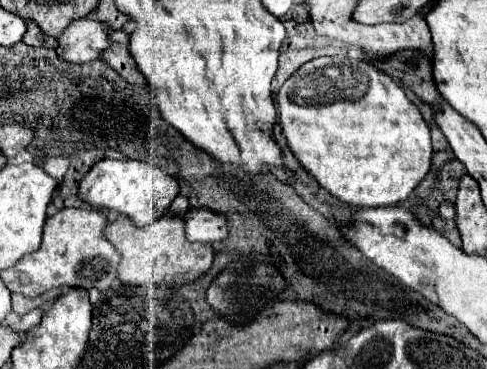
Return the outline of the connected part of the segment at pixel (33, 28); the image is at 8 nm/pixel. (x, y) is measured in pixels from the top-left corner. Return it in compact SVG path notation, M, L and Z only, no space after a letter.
M27 21L27 33L25 33L25 37L23 37L23 43L33 45L33 47L53 47L53 49L57 47L57 39L45 35L45 33L37 27L37 23L33 23L33 21Z

